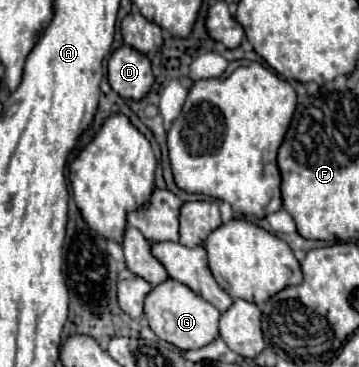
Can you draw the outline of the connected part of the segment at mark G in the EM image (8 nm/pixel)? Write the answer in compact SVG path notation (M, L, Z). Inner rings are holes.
M167 278L165 282L151 288L151 292L145 296L145 318L151 326L151 330L165 342L177 346L179 350L193 350L203 348L209 342L213 342L219 336L217 322L221 312L207 300L203 300L199 294L195 294L185 284Z

